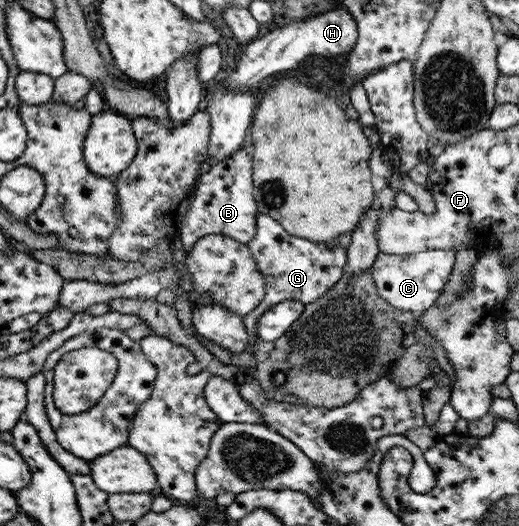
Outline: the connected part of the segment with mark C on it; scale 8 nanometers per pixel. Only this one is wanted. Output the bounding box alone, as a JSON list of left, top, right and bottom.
[371,249,456,313]

